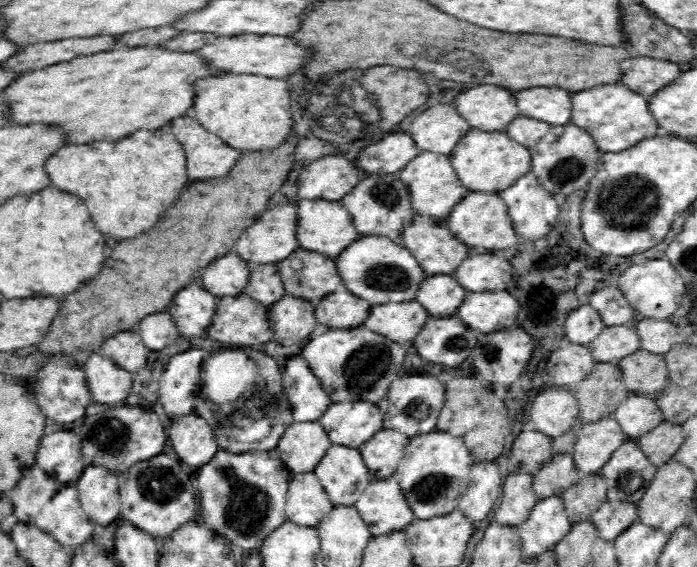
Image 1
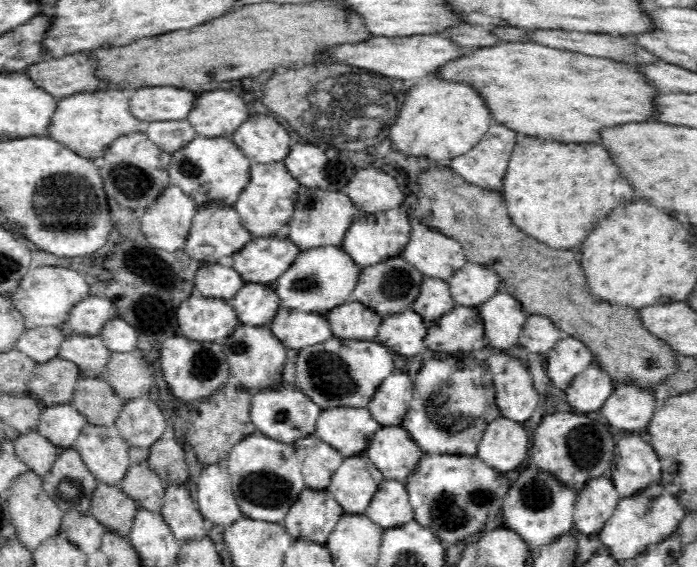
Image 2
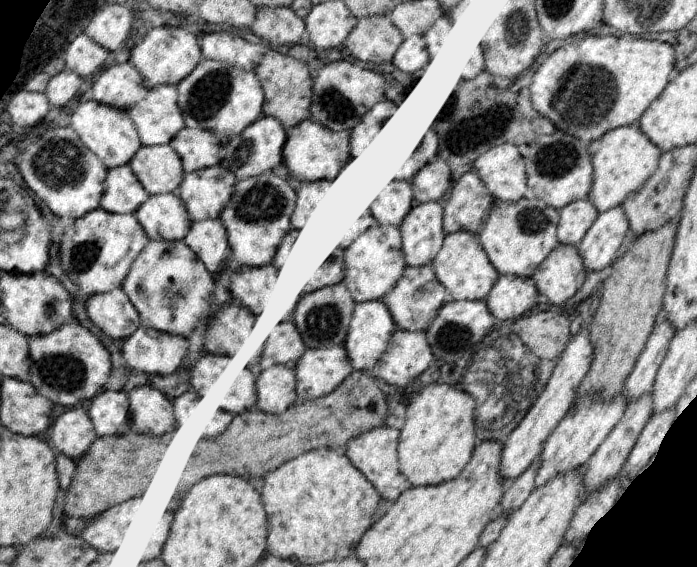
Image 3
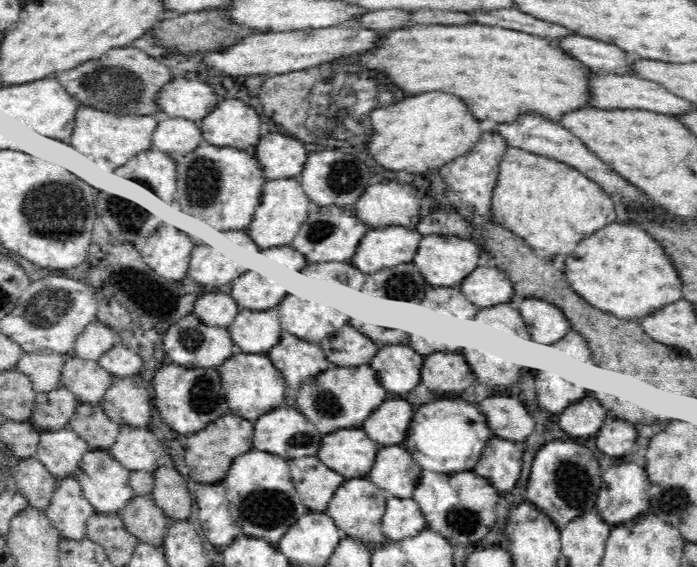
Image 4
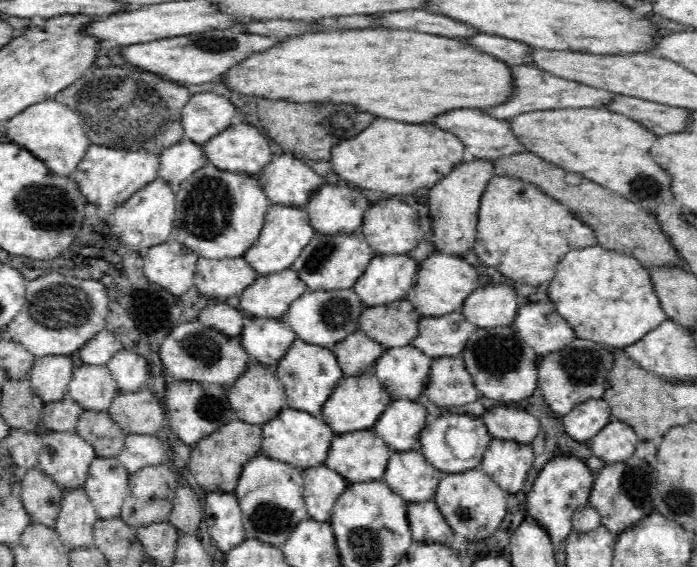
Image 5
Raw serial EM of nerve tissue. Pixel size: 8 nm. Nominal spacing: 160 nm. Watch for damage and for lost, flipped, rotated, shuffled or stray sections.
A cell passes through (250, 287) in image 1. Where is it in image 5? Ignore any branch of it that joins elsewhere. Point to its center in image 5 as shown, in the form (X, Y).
(447, 335)

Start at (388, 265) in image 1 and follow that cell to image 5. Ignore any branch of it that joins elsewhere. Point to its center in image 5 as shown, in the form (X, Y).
(320, 317)

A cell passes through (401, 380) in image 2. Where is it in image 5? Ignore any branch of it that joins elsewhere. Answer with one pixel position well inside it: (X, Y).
(399, 425)

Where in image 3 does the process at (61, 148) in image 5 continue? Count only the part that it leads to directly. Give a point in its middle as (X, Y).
(680, 115)

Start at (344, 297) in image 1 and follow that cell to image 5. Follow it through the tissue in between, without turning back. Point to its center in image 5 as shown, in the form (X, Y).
(356, 353)

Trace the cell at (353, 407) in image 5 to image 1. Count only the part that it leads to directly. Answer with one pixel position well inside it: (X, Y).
(353, 363)

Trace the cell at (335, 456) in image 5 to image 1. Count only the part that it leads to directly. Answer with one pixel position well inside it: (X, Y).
(350, 422)

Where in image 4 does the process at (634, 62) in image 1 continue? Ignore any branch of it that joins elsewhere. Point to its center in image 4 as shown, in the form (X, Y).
(125, 80)

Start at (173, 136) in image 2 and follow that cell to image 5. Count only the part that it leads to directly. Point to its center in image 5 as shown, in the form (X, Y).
(179, 161)

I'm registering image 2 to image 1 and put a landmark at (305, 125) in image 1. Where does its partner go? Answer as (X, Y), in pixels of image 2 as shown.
(391, 125)

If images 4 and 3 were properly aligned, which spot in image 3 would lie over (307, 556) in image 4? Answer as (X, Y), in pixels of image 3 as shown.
(140, 100)

